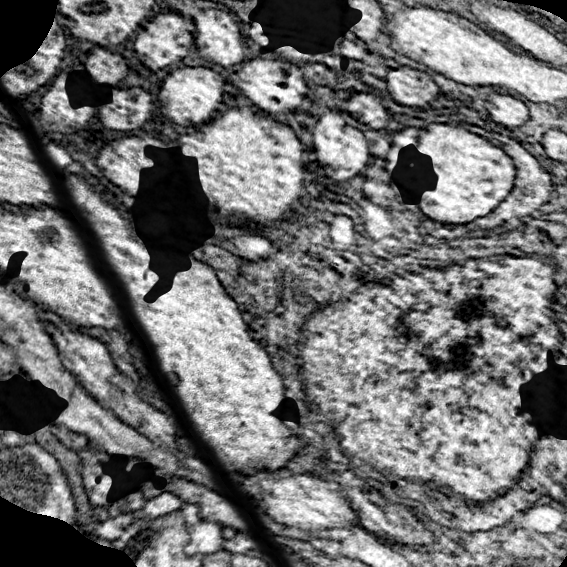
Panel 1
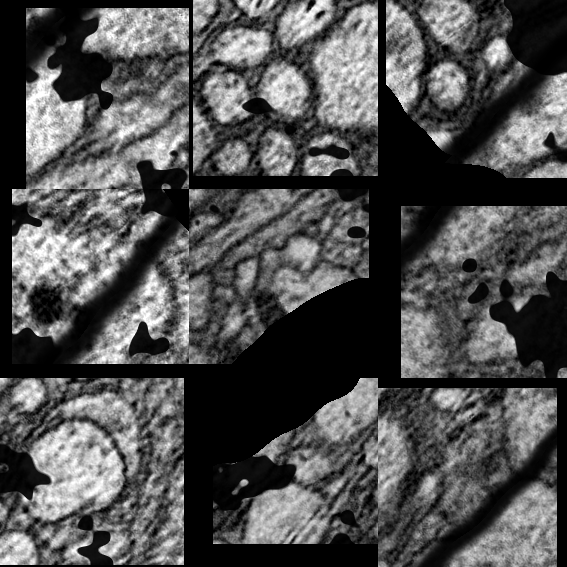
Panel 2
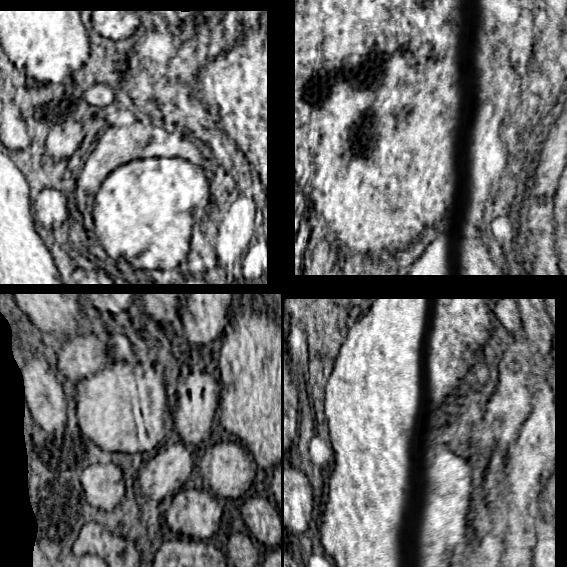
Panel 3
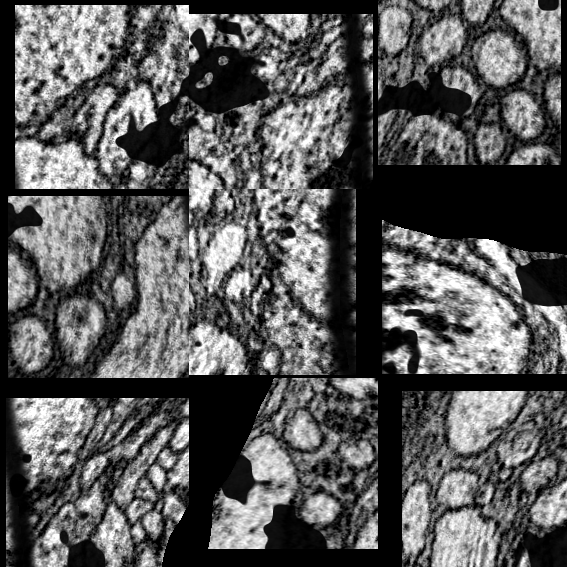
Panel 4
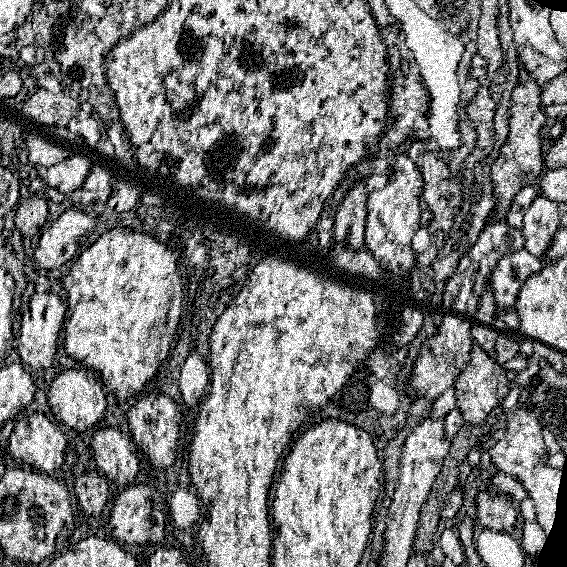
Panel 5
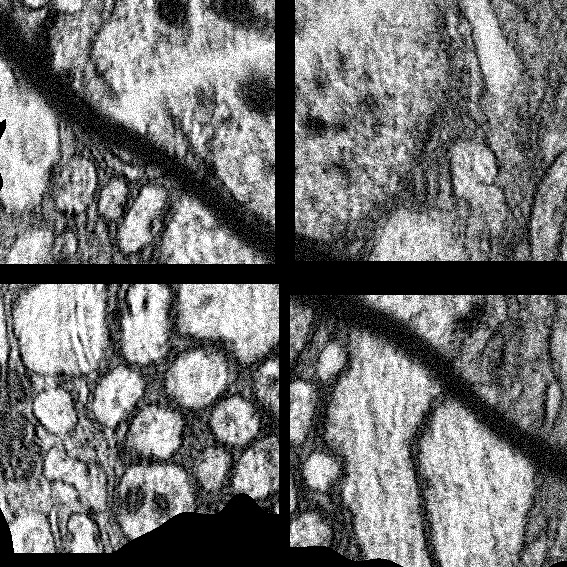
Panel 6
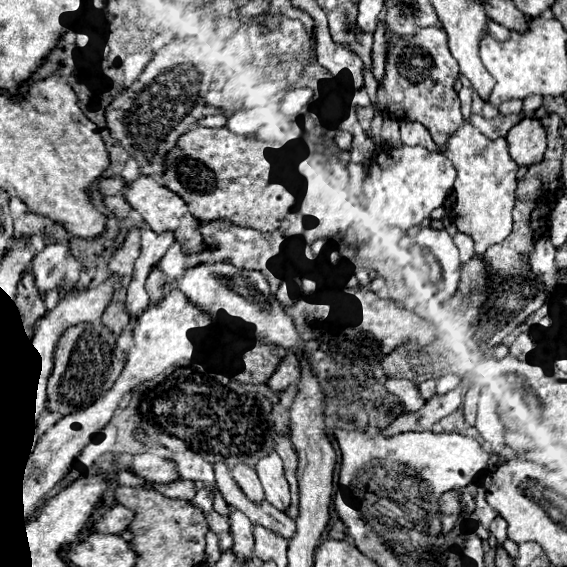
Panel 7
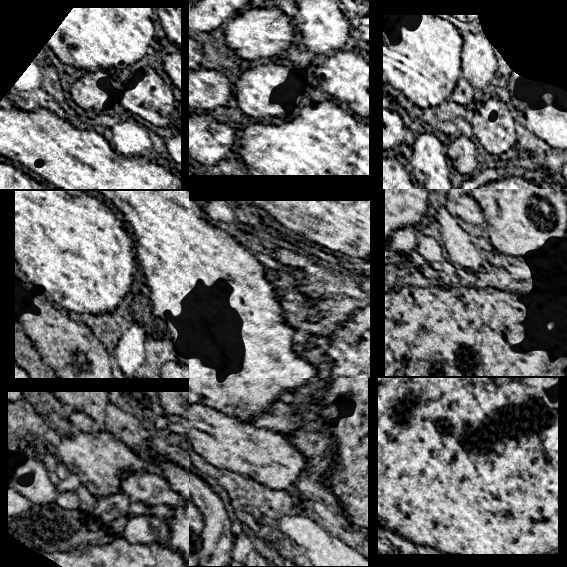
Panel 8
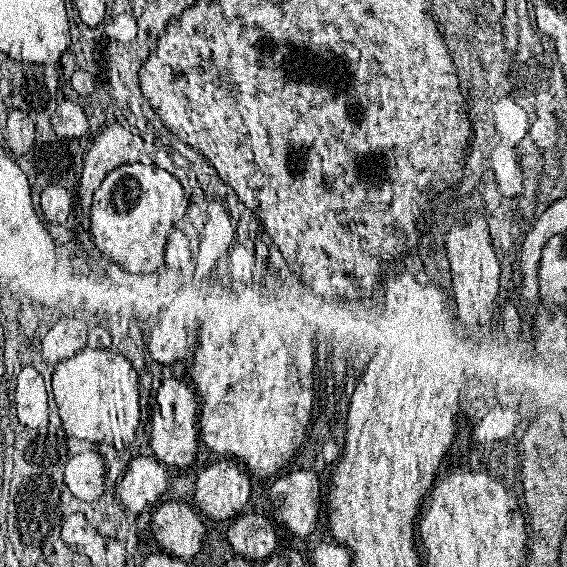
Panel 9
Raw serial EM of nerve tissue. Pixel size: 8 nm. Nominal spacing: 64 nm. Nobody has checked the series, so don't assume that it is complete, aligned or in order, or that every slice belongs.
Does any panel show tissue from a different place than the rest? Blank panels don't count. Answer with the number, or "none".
7

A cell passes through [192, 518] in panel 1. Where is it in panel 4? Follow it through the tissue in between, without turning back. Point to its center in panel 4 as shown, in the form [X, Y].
[167, 458]

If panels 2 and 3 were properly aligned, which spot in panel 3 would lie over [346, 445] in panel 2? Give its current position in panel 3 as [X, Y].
[85, 320]

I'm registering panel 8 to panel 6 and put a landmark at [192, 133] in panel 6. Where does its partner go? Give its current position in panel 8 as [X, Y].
[477, 294]

